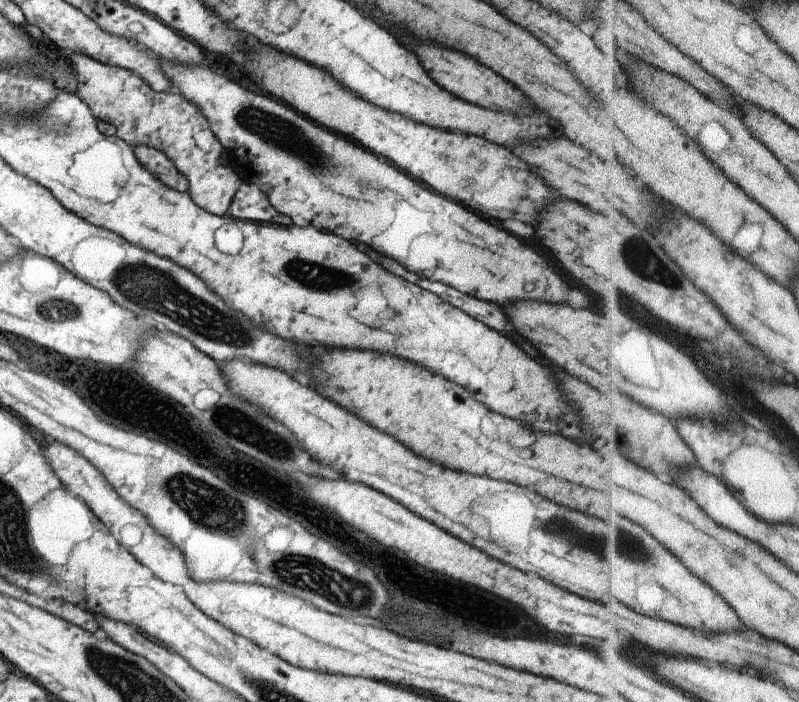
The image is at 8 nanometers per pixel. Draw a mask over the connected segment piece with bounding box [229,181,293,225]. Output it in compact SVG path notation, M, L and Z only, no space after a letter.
M246 181L236 192L229 214L236 219L255 221L257 224L293 225L287 215L278 213L271 206L268 198L253 183Z

